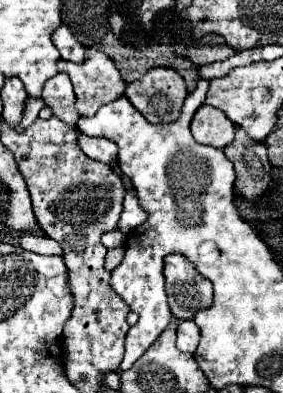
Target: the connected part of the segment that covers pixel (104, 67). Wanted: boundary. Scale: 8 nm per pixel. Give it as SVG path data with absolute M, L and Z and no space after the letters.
M85 47L85 51L87 51L87 55L85 55L83 63L71 63L71 61L59 59L57 67L59 67L59 71L63 71L71 77L71 83L73 83L75 95L77 95L75 109L79 111L79 115L81 117L91 117L99 111L99 107L103 107L105 103L111 103L113 99L123 95L125 81L121 79L115 63L103 51L99 51L95 47Z

